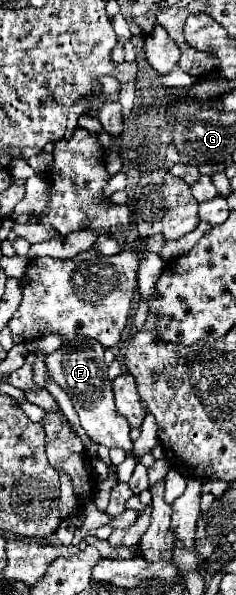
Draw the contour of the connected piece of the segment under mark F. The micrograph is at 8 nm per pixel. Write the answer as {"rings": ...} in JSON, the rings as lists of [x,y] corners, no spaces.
{"rings":[[[76,335],[76,339],[68,343],[68,349],[60,347],[58,351],[48,353],[44,357],[44,363],[46,363],[50,377],[72,399],[72,405],[80,417],[80,425],[86,431],[86,435],[94,443],[102,443],[108,449],[110,447],[122,447],[126,453],[132,453],[132,441],[128,437],[128,433],[130,433],[128,421],[116,411],[112,385],[106,379],[108,377],[108,365],[104,363],[104,347],[94,339]]]}

